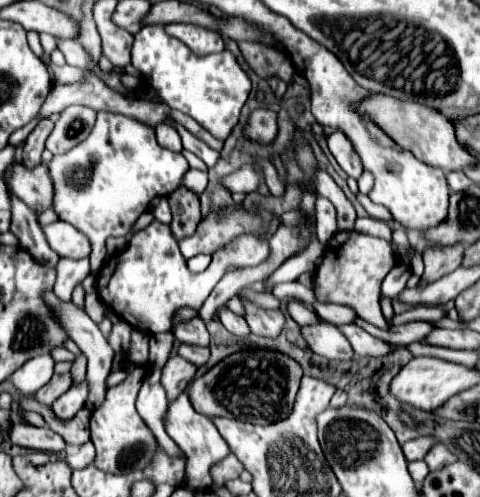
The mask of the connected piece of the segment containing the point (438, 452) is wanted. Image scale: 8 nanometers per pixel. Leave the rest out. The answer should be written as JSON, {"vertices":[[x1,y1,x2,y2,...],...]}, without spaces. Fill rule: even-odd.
{"vertices":[[433,445,433,447,429,449,429,453,425,455,425,463,429,465,429,471,435,471,435,469,445,467,445,465,451,465,451,463,455,463,455,461,457,461,455,455,449,453,443,445]]}

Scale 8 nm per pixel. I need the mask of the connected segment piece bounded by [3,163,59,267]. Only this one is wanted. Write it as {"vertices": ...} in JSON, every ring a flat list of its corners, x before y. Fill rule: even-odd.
{"vertices":[[11,163,3,173,3,179,7,183,7,193,11,195,11,213,13,213,9,229,19,239,19,247,29,251,39,263,55,267,57,261,59,261,59,255,49,247,47,237,43,235,43,231,37,223,37,213,31,211,23,201,19,201,9,189,9,179,11,179,11,173,13,173,13,165,15,163]]}

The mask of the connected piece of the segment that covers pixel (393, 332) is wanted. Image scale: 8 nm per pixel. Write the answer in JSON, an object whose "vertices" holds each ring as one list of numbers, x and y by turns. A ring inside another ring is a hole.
{"vertices":[[363,321,361,327,365,331,369,331,373,337,377,337,385,343,393,343,393,345,409,345,413,341,423,341,431,331,431,325,425,323,425,321,411,321,411,323,395,325,395,327,389,327,389,329,379,329,379,327]]}

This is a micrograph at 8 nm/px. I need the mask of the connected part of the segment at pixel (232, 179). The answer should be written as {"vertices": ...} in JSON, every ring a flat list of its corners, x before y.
{"vertices":[[245,165,243,169,239,169,239,171,235,171,235,173,221,179,221,185,229,193,253,193,259,185,259,177,257,177,253,167]]}

